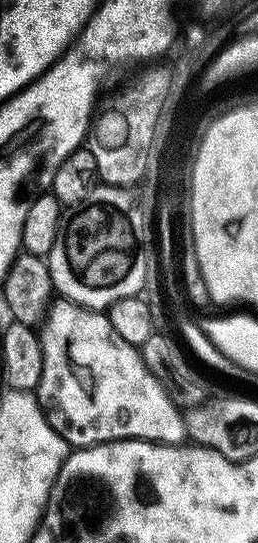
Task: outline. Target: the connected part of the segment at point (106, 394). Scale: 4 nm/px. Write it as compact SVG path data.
M57 299L49 305L43 318L43 324L39 329L41 338L41 354L43 354L43 371L41 372L41 381L38 383L35 396L42 409L45 410L47 423L58 433L67 444L71 447L88 447L91 445L102 445L104 441L119 441L122 439L136 439L139 441L155 441L158 445L180 445L186 440L185 419L179 412L178 406L169 397L167 392L160 383L147 371L147 367L141 358L140 348L123 339L114 337L113 328L109 322L108 316L104 312L96 309L88 309L82 305L76 305L73 301Z

